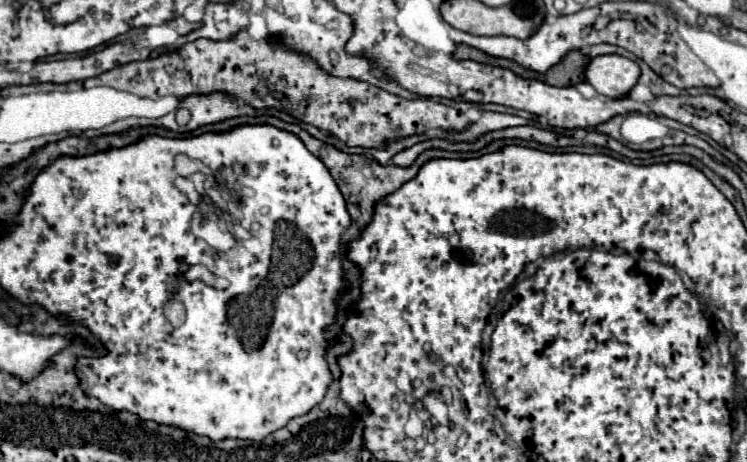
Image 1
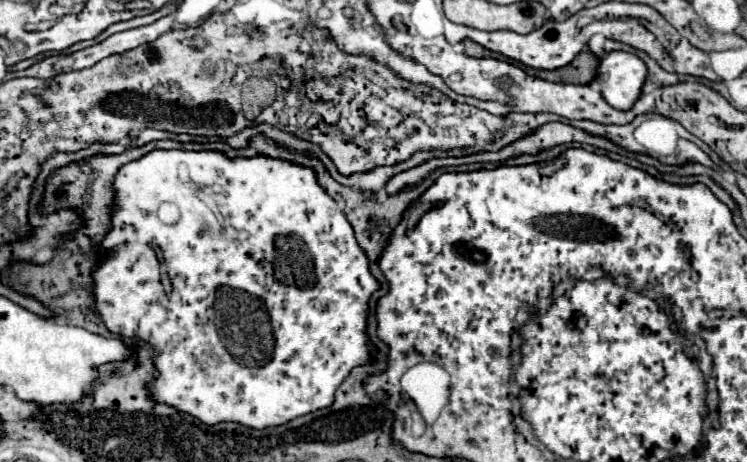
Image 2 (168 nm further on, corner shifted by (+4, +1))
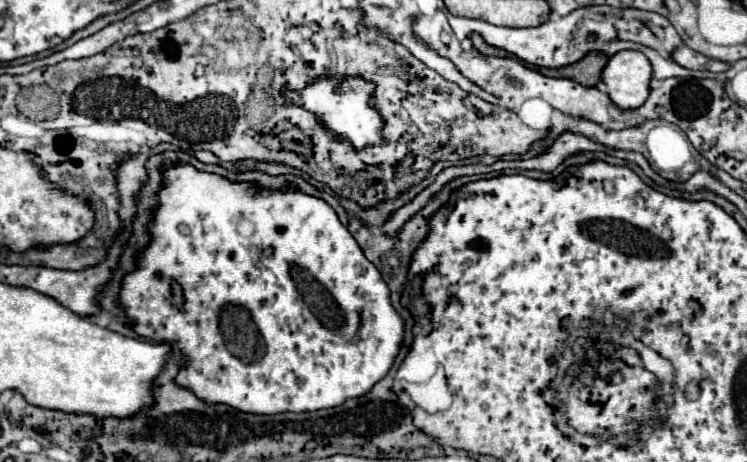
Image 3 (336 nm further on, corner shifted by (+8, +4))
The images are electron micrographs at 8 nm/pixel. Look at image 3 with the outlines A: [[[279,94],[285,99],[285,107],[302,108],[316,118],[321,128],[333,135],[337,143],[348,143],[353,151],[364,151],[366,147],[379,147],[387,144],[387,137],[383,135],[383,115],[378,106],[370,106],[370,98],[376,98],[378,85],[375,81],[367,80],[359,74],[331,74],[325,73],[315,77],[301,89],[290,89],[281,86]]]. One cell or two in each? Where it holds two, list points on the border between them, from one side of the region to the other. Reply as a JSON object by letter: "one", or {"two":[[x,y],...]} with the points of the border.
{"A":"one"}

